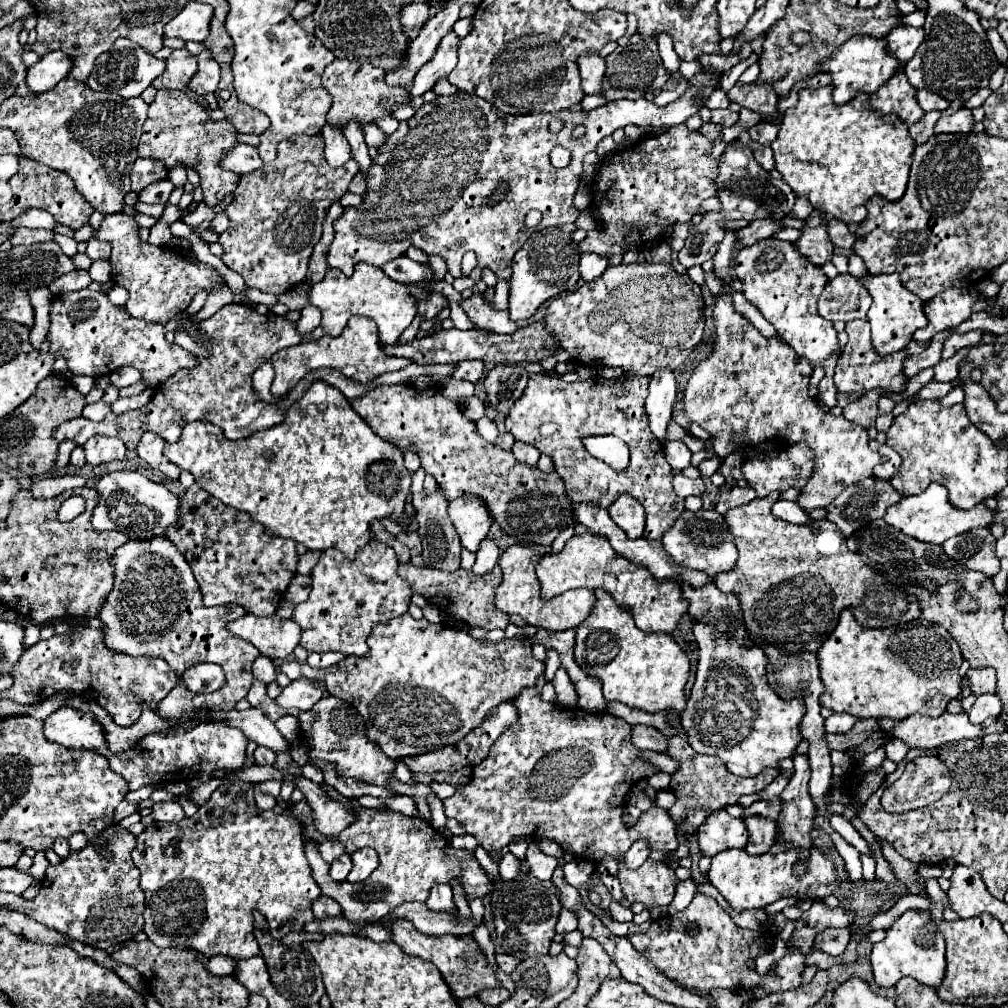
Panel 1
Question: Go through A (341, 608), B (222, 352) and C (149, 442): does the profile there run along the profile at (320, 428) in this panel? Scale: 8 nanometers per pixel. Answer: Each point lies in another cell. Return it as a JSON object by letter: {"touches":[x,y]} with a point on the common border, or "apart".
{"A":{"touches":[343,552]},"B":{"touches":[221,429]},"C":{"touches":[169,460]}}

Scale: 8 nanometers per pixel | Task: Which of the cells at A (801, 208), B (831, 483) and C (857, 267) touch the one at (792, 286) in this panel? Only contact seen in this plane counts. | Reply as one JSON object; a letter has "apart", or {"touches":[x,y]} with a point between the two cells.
{"A":"apart","B":{"touches":[796,352]},"C":"apart"}

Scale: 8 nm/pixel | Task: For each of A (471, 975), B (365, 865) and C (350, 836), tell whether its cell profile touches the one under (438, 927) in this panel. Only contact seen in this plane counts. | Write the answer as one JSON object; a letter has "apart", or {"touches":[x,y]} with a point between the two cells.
{"A":{"touches":[426,934]},"B":"apart","C":{"touches":[398,906]}}

